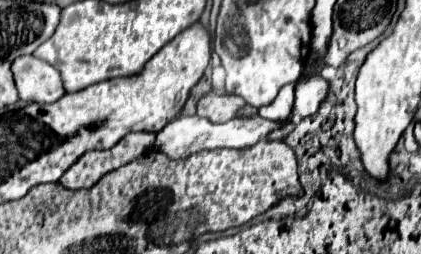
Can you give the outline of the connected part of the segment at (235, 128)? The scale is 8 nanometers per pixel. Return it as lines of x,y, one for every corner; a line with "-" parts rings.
179,116
177,120
169,122
163,130
157,132
155,138
155,148
165,154
167,158
187,158
195,152
207,150
207,148
245,148
253,146
261,140
261,136
267,136
271,130
279,128
281,122
271,122
261,116
251,116
251,118
233,118
221,124
215,124
207,118
199,116

